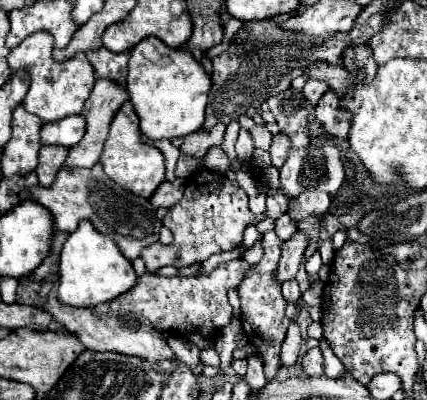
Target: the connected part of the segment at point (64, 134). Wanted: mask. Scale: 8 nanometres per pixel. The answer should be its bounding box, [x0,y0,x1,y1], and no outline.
[41,116,85,148]

